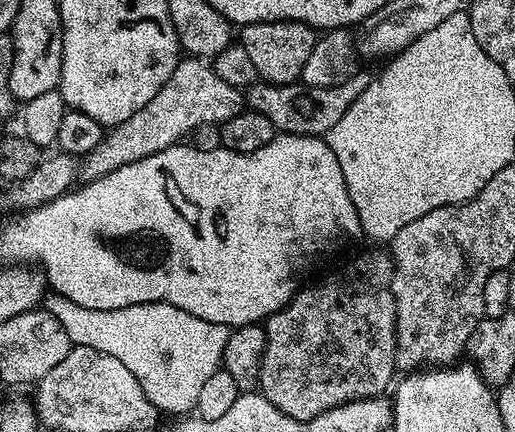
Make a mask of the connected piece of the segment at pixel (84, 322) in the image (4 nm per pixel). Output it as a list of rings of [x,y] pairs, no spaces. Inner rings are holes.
[[[55,296],[53,300],[54,301],[50,302],[47,300],[44,307],[46,310],[55,314],[60,325],[64,327],[68,333],[68,339],[70,340],[71,346],[83,345],[84,347],[92,347],[104,355],[112,355],[112,359],[120,359],[120,363],[124,363],[128,367],[128,371],[132,371],[132,375],[136,375],[136,383],[142,384],[144,395],[148,395],[150,397],[150,402],[152,402],[153,405],[158,406],[163,414],[189,414],[196,403],[198,389],[204,387],[204,379],[209,379],[210,376],[213,375],[215,368],[222,365],[224,347],[228,341],[230,331],[223,329],[223,326],[217,325],[216,323],[208,323],[208,319],[196,319],[196,315],[188,315],[188,311],[180,311],[180,307],[172,307],[168,303],[157,301],[156,303],[140,303],[139,305],[133,305],[132,307],[120,307],[119,309],[113,309],[112,311],[96,311],[90,307],[80,307],[76,303],[72,303],[72,299],[64,299],[63,297]]]

